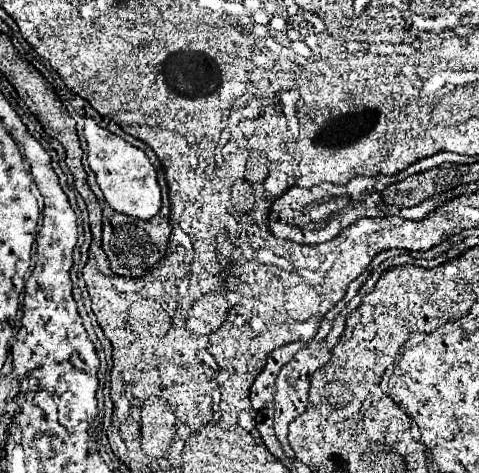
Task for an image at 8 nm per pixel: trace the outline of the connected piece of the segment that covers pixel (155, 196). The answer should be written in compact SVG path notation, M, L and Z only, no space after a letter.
M86 119L84 137L88 143L88 165L96 173L96 183L102 189L106 203L114 211L142 221L148 221L158 215L162 195L156 179L156 167L150 163L146 153L126 143L122 137L110 133L108 129L100 127L94 119Z

